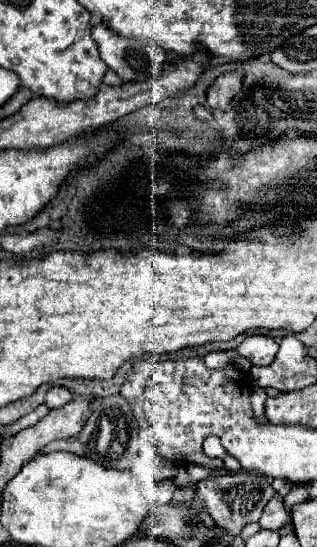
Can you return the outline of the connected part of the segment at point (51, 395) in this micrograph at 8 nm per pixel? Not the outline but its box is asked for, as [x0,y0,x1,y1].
[46,387,72,409]

